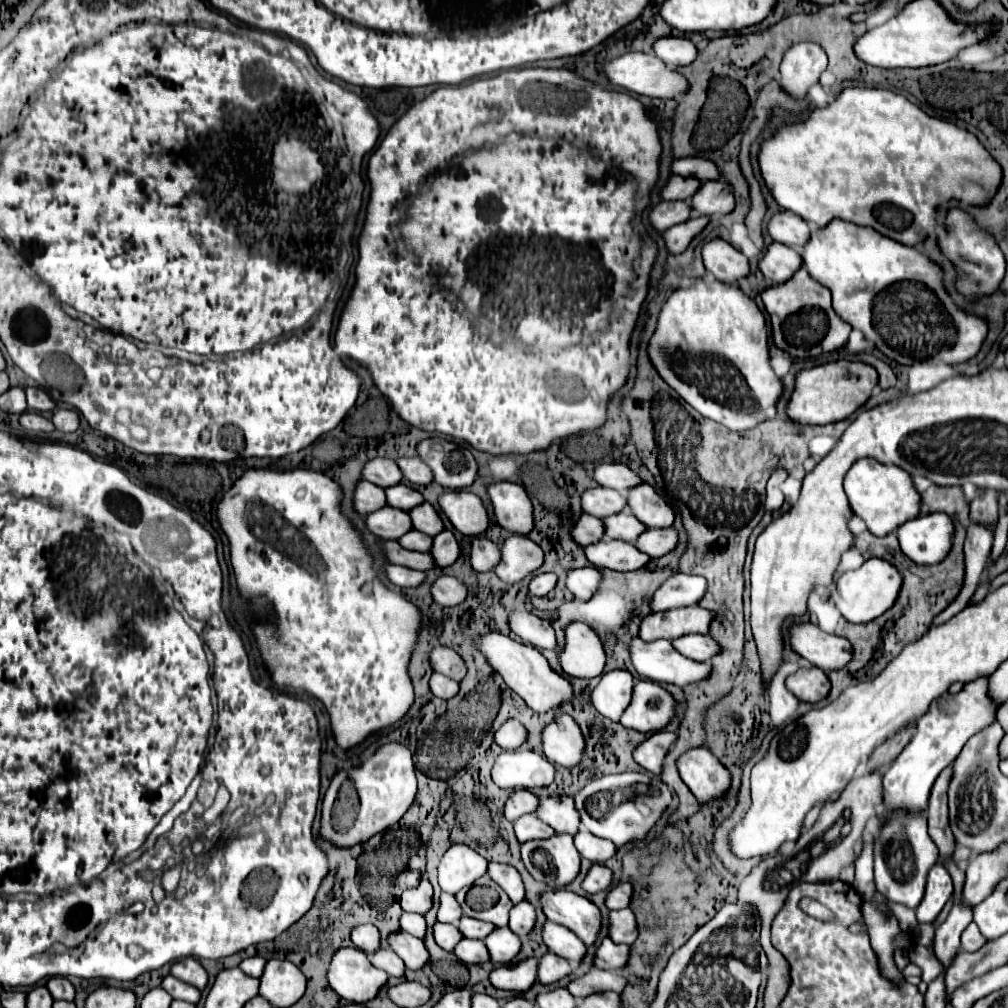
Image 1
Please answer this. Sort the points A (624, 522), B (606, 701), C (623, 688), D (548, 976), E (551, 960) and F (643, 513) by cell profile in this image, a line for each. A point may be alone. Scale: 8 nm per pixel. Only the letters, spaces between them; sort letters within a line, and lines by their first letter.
A
B C
D E
F

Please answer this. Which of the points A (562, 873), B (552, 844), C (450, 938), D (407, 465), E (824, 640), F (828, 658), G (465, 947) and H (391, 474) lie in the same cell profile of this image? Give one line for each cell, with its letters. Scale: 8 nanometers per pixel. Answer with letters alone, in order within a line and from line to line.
A B
C
D
E F
G
H

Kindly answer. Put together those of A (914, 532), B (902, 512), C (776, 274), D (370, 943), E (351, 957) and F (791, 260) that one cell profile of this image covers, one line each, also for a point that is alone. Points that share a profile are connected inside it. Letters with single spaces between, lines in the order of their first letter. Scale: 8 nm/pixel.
A
B
C F
D
E

